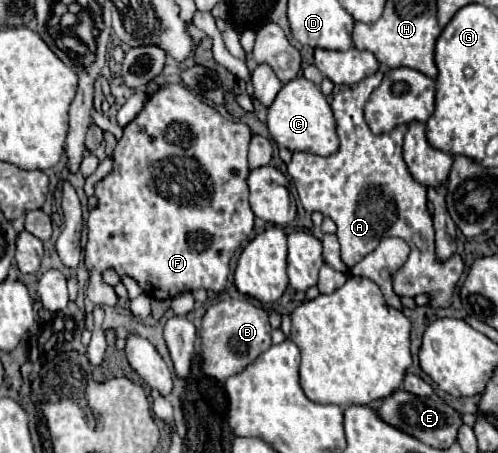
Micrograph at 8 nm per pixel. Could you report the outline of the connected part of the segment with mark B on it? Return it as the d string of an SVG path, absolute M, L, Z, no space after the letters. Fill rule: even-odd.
M225 298L207 308L201 326L203 372L207 376L223 382L225 378L229 378L229 374L241 372L269 346L271 346L271 326L267 312L263 308L257 308L247 300L233 300L233 298Z

